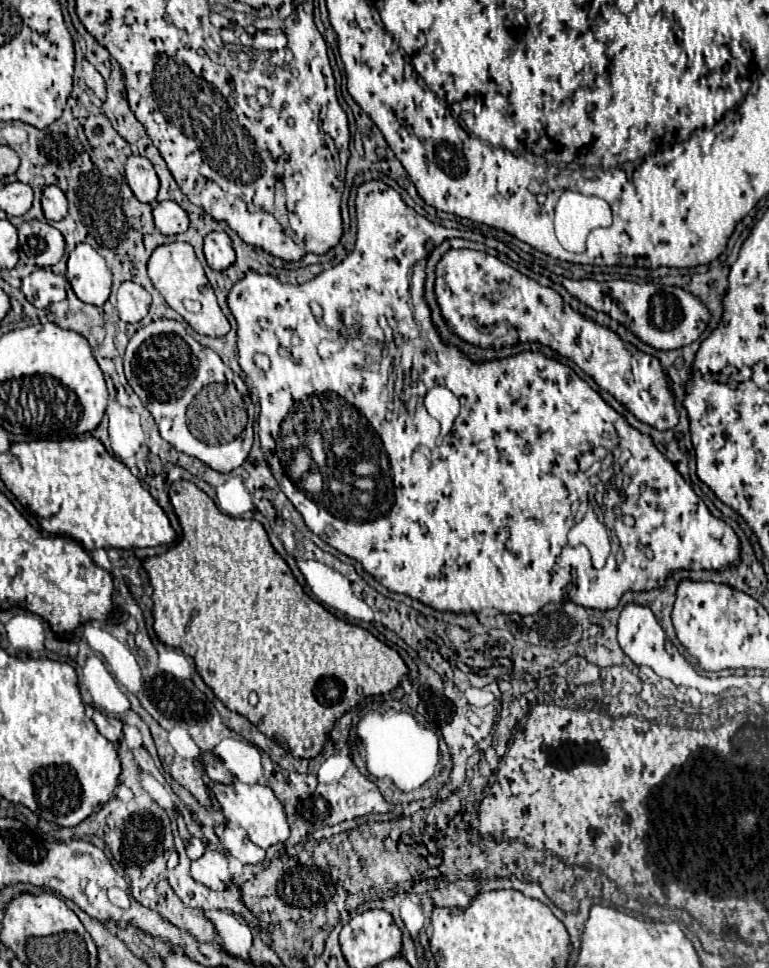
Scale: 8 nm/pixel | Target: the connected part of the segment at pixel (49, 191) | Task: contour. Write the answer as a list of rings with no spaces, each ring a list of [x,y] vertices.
[[[50,184],[44,188],[42,210],[48,220],[62,220],[68,214],[68,200],[58,186]]]

